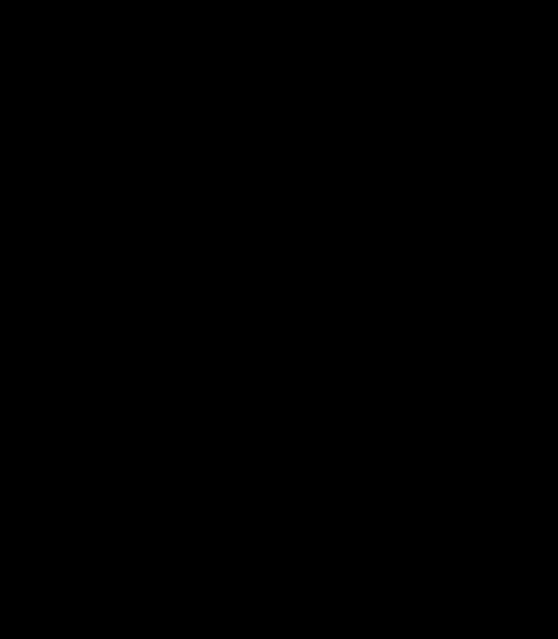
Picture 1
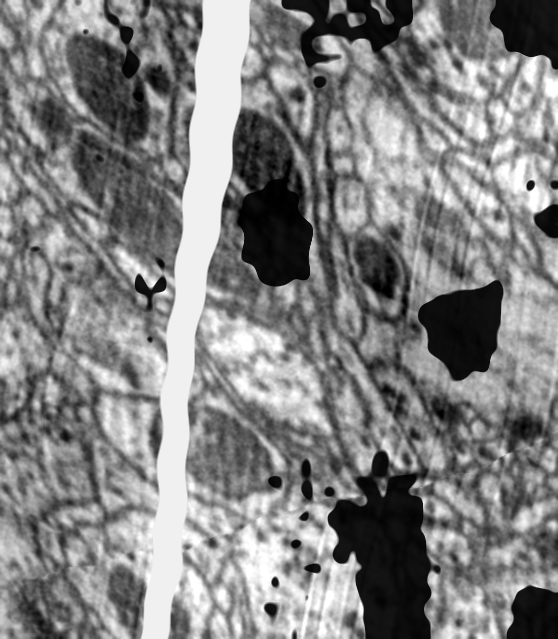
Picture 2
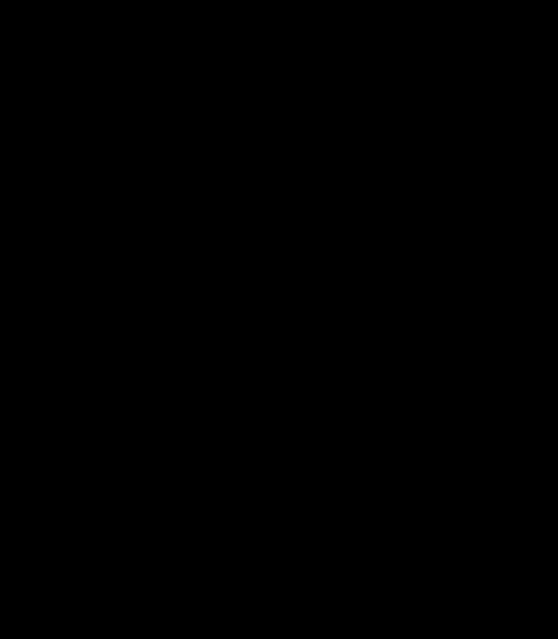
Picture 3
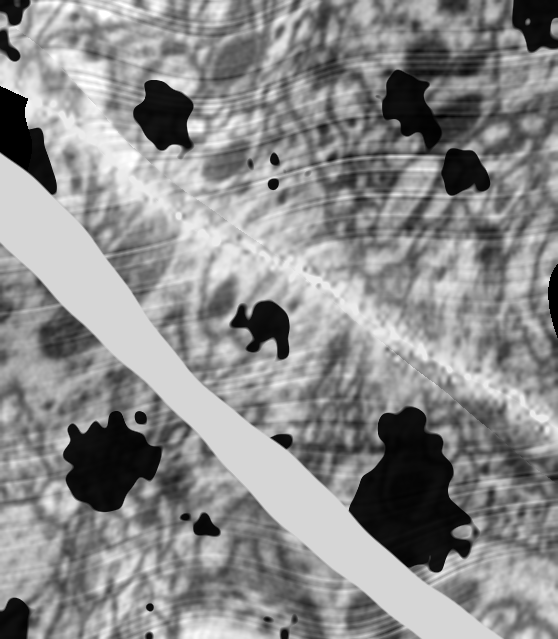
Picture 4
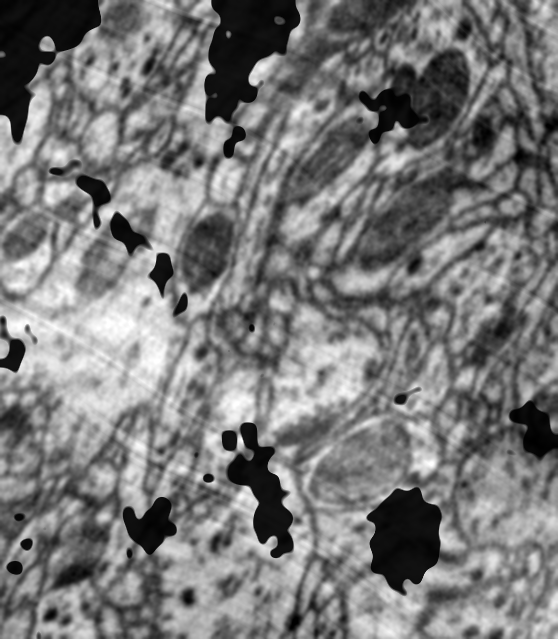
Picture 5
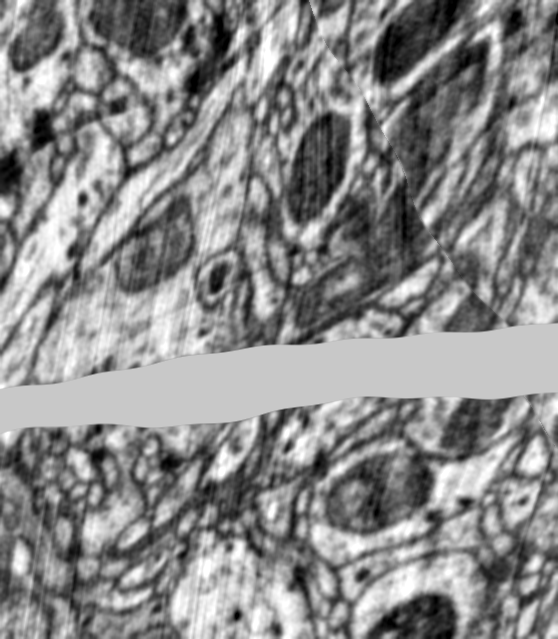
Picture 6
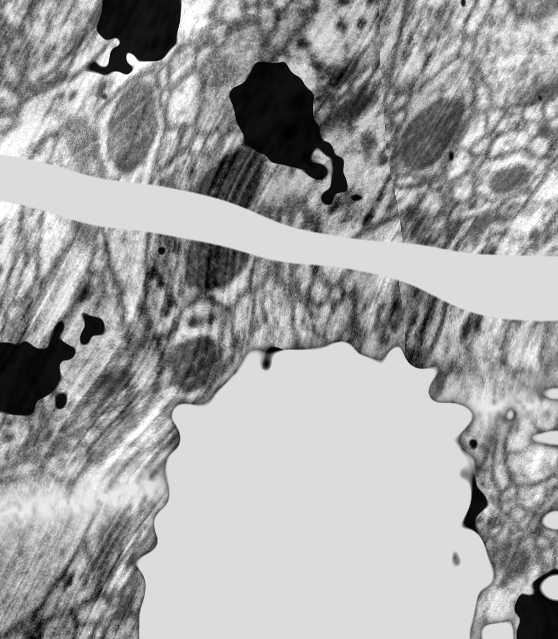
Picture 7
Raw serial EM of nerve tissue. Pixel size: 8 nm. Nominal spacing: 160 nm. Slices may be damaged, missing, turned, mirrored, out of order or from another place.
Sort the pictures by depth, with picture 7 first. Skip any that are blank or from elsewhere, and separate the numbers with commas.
7, 4, 5, 2, 6

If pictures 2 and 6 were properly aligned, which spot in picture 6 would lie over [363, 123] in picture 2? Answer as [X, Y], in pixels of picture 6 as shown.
[239, 134]

